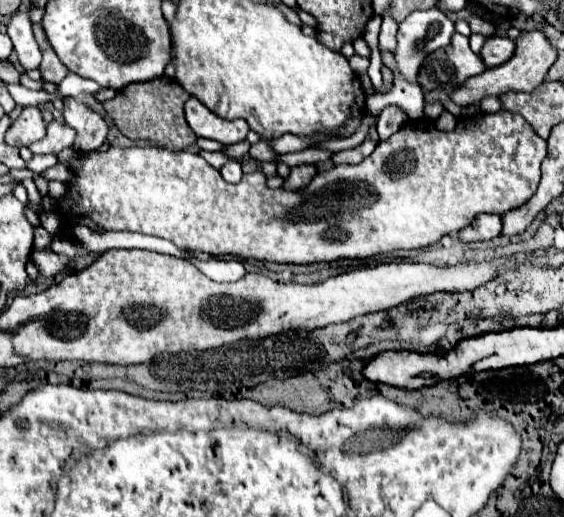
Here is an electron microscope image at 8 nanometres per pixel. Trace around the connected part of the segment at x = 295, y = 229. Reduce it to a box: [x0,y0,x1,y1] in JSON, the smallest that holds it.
[59,111,547,263]

